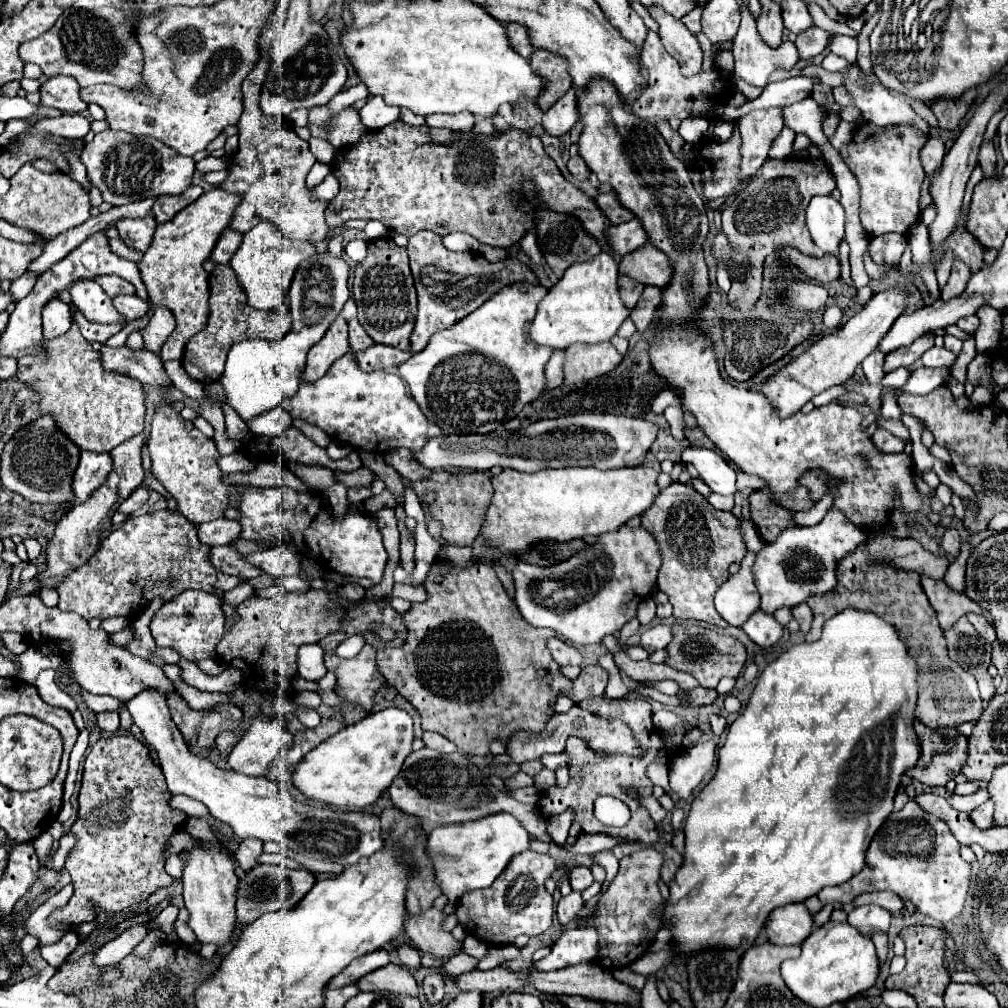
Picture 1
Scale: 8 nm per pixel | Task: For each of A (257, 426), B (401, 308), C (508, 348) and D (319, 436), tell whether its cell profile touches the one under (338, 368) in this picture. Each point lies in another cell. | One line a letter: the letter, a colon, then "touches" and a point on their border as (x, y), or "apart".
A: touches (286, 411)
B: apart
C: touches (418, 404)
D: touches (314, 425)

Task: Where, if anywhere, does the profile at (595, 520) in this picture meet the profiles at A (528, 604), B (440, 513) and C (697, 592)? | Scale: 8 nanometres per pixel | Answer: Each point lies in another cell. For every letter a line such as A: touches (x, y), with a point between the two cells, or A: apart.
A: touches (612, 531)
B: touches (489, 505)
C: touches (653, 504)

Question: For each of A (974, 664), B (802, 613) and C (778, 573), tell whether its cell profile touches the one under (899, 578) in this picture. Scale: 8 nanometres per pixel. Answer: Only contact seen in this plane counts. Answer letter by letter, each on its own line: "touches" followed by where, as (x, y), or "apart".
A: touches (963, 668)
B: touches (812, 618)
C: touches (837, 573)

